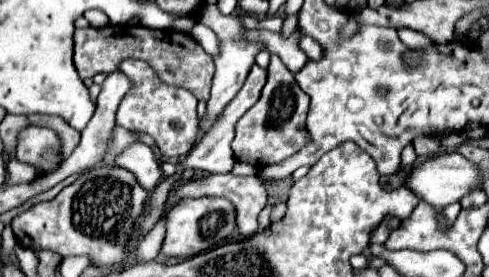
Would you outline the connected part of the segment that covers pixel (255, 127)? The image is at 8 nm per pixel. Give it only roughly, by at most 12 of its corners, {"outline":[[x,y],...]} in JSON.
{"outline":[[271,55],[261,99],[235,125],[233,153],[255,167],[309,141],[309,97]]}

